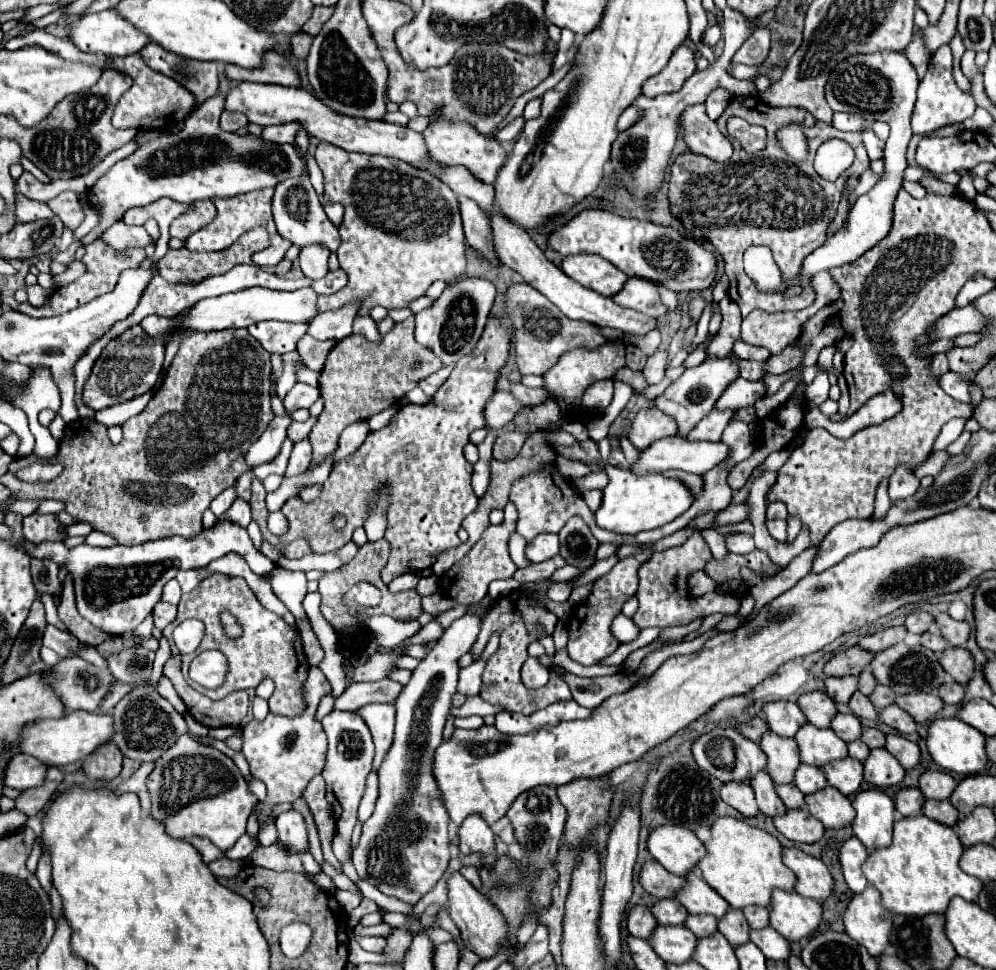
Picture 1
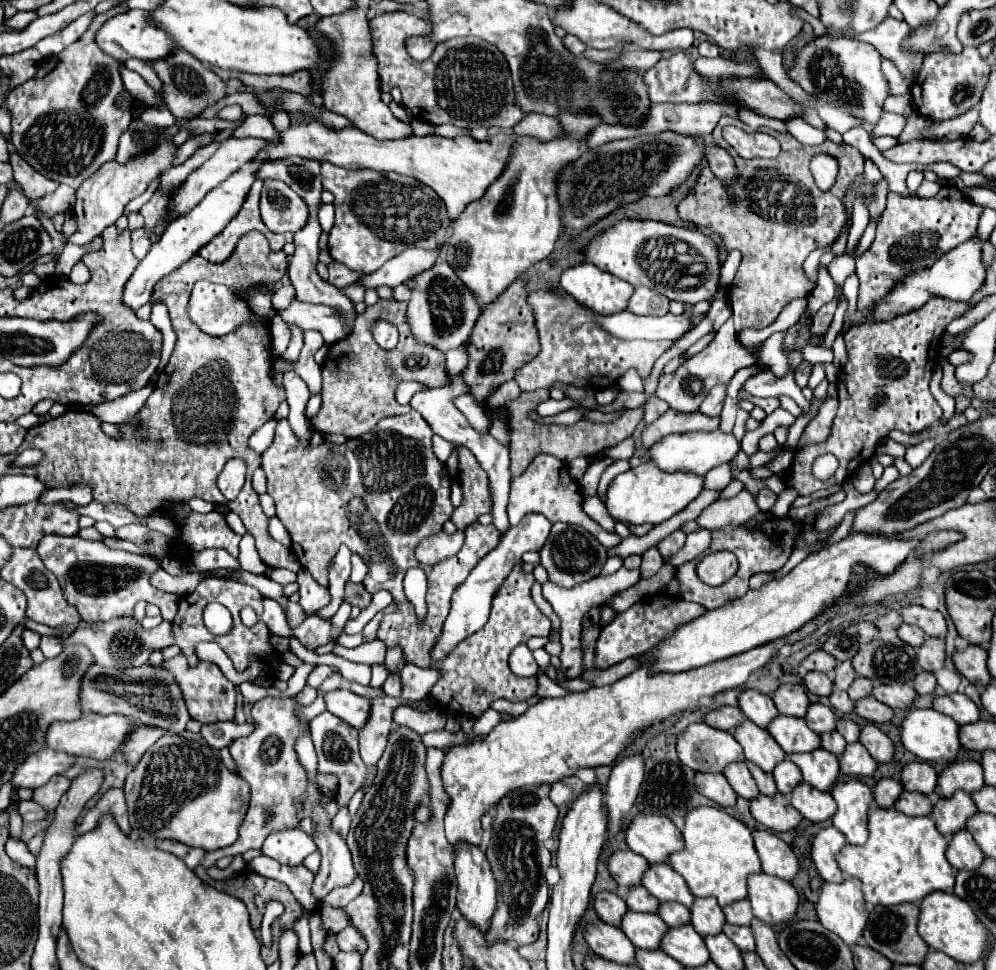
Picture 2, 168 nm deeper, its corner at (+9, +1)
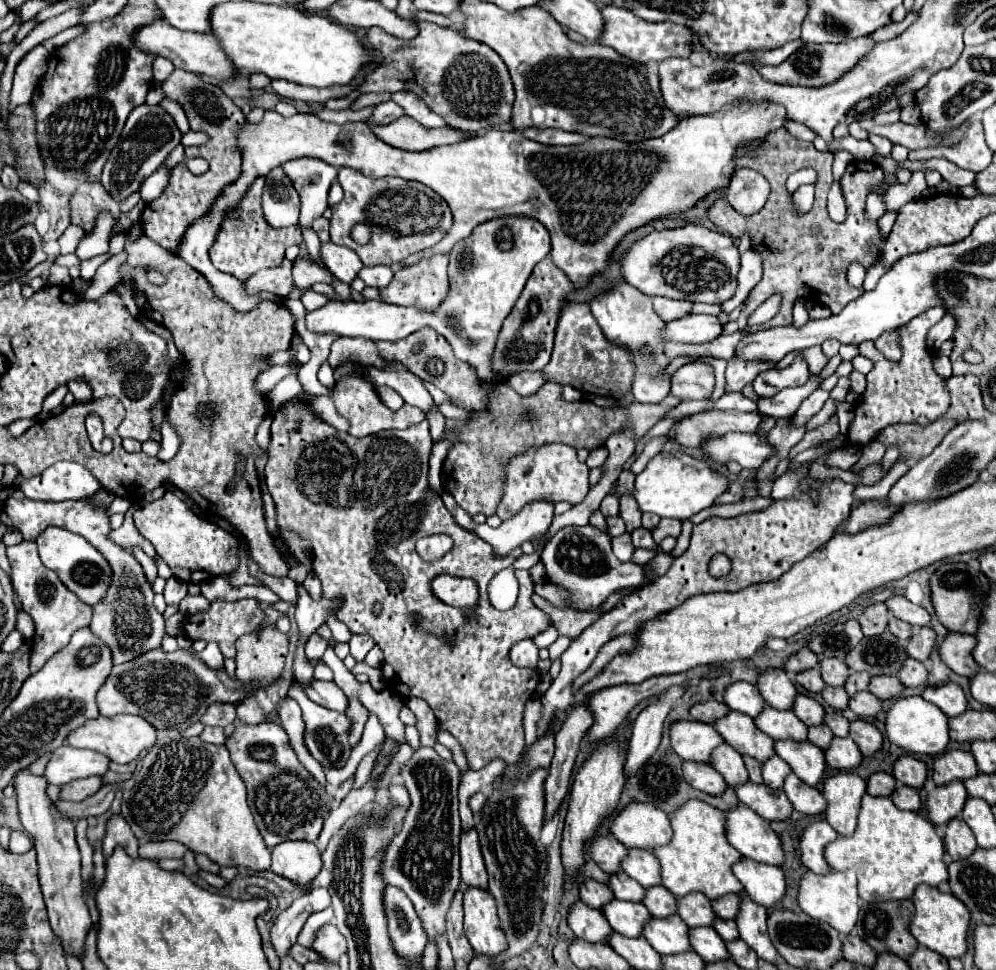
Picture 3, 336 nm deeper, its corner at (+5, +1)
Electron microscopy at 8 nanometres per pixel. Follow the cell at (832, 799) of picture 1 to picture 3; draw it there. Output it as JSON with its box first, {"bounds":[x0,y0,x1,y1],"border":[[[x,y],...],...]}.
{"bounds":[782,773,826,815],"border":[[[790,773],[784,779],[782,791],[786,793],[792,807],[804,815],[818,815],[826,809],[826,799],[822,797],[822,793],[816,787],[810,787],[804,781],[800,781],[794,773]]]}

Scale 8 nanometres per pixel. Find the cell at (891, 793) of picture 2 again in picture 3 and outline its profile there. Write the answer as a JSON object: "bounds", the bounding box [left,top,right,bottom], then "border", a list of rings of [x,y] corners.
{"bounds":[868,773,896,797],"border":[[[874,773],[874,775],[870,775],[868,777],[868,793],[870,795],[874,795],[874,797],[888,797],[890,793],[892,793],[892,789],[896,787],[896,781],[894,781],[894,777],[892,775],[888,775],[888,773]]]}

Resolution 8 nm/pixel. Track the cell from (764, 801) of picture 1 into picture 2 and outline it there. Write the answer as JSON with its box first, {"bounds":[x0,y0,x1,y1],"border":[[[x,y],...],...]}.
{"bounds":[724,763,760,799],"border":[[[732,763],[732,765],[728,765],[728,769],[724,769],[724,775],[726,775],[728,783],[732,785],[732,789],[740,797],[752,799],[752,797],[760,795],[760,791],[756,789],[756,781],[752,781],[752,775],[750,775],[746,763]]]}

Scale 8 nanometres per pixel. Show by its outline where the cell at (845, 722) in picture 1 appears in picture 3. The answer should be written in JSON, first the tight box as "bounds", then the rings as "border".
{"bounds":[792,695,824,727],"border":[[[796,695],[794,705],[792,705],[792,711],[794,711],[794,715],[796,715],[800,721],[804,721],[808,727],[810,727],[810,725],[820,725],[822,719],[824,719],[824,709],[822,709],[822,705],[820,705],[816,699],[808,697],[808,695]]]}

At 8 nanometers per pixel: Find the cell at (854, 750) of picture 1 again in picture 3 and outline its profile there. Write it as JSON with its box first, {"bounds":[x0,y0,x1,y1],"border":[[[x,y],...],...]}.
{"bounds":[808,725,832,749],"border":[[[816,725],[816,727],[808,727],[808,741],[810,743],[814,743],[816,747],[820,747],[820,749],[826,749],[828,745],[830,745],[830,741],[832,741],[832,731],[828,729],[828,727],[824,727],[824,725]]]}

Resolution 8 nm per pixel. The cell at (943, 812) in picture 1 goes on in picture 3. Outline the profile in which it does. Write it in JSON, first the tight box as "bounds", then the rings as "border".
{"bounds":[890,785,920,811],"border":[[[896,785],[894,793],[890,795],[892,803],[898,807],[898,809],[906,809],[906,811],[918,811],[920,809],[920,797],[918,797],[918,791],[908,787],[908,785]]]}

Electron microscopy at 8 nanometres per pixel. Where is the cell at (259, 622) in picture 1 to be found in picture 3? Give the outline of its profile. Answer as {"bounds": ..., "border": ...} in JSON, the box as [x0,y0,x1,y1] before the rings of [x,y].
{"bounds":[184,599,264,657],"border":[[[240,599],[240,601],[234,601],[234,603],[214,601],[214,603],[210,603],[208,611],[196,613],[196,615],[188,615],[186,621],[184,621],[184,631],[192,641],[198,641],[198,639],[202,639],[206,643],[214,641],[214,643],[218,643],[218,647],[220,647],[224,657],[236,657],[236,649],[234,649],[236,639],[240,635],[244,635],[244,633],[258,631],[260,629],[258,625],[264,625],[264,615],[258,609],[258,601],[256,599]]]}

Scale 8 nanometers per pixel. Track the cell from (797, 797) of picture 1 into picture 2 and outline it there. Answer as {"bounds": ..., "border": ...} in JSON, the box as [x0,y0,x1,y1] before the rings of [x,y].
{"bounds":[746,761,778,797],"border":[[[746,761],[746,765],[748,765],[748,769],[750,769],[752,777],[756,779],[760,793],[764,793],[764,795],[768,795],[768,797],[772,797],[772,795],[776,795],[776,793],[778,793],[778,789],[776,789],[776,783],[772,781],[772,773],[764,773],[760,767],[752,765],[750,761]]]}

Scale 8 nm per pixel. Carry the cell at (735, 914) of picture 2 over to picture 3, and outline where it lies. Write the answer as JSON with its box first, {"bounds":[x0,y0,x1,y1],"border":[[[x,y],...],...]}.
{"bounds":[712,893,740,919],"border":[[[726,893],[724,897],[718,897],[716,901],[712,901],[712,909],[720,919],[734,919],[738,913],[738,907],[740,907],[740,897],[736,893]]]}

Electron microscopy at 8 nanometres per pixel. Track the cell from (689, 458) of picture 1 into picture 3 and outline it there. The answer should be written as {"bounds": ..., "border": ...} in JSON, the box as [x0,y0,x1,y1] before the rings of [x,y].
{"bounds":[702,433,774,469],"border":[[[726,433],[722,437],[710,437],[702,445],[704,453],[714,463],[738,461],[742,469],[760,469],[774,453],[774,447],[766,437],[750,433]]]}

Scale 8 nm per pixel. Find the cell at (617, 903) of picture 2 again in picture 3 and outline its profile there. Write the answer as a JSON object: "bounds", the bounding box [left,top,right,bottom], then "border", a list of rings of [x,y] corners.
{"bounds":[578,879,614,909],"border":[[[584,879],[580,885],[578,885],[578,891],[580,891],[580,899],[594,907],[594,909],[600,909],[602,905],[606,905],[608,901],[614,899],[612,891],[608,885],[596,881],[596,879]]]}

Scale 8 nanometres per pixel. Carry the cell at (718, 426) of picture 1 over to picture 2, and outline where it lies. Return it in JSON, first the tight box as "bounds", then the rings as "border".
{"bounds":[700,385,726,417],"border":[[[716,385],[708,397],[702,401],[700,405],[700,413],[708,415],[708,417],[718,417],[724,405],[724,397],[726,397],[726,385]]]}

